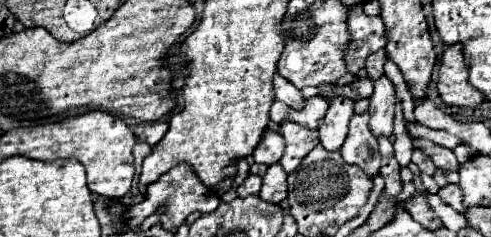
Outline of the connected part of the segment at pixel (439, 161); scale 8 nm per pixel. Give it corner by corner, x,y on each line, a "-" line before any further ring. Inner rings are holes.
413,140
413,148
421,148
421,152
425,152
433,160
433,164
441,170
457,170
459,168
459,162
457,162
453,150
449,150
449,148
437,146
429,140

